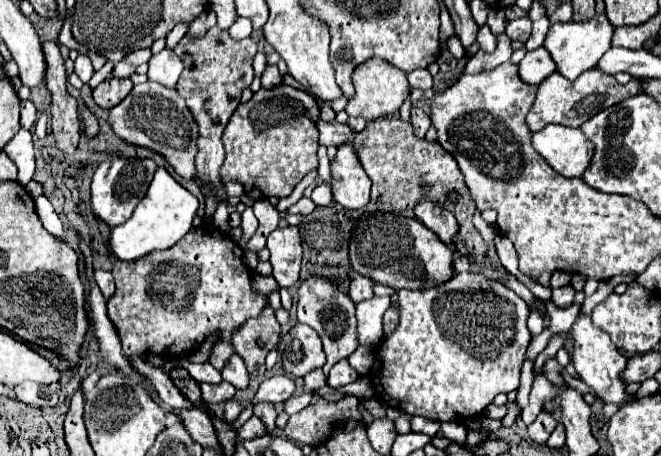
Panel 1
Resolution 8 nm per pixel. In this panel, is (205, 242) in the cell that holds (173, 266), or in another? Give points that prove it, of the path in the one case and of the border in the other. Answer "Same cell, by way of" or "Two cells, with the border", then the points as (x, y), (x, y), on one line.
Same cell, by way of (190, 256)

